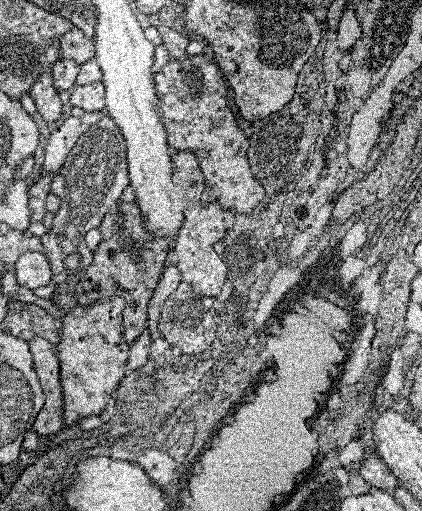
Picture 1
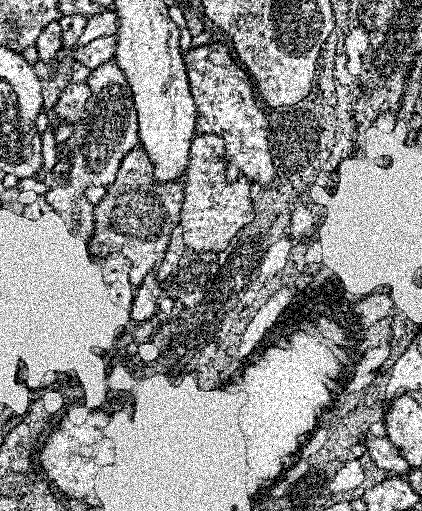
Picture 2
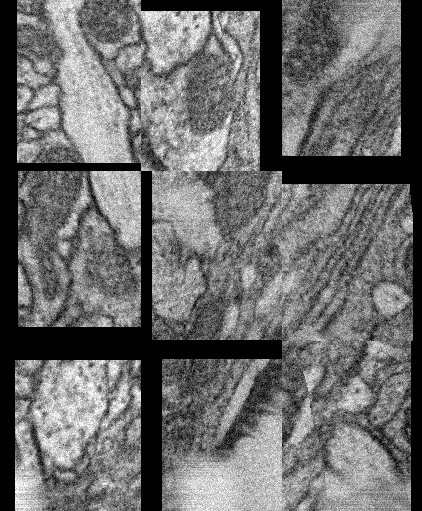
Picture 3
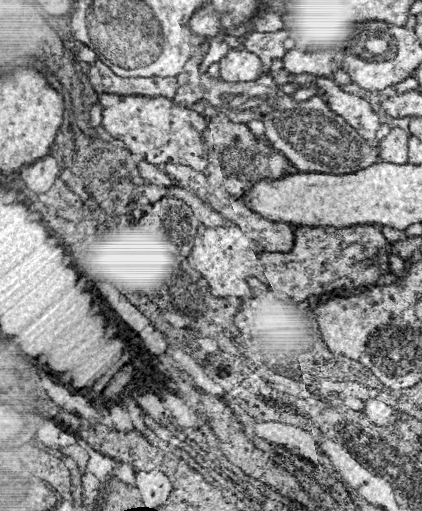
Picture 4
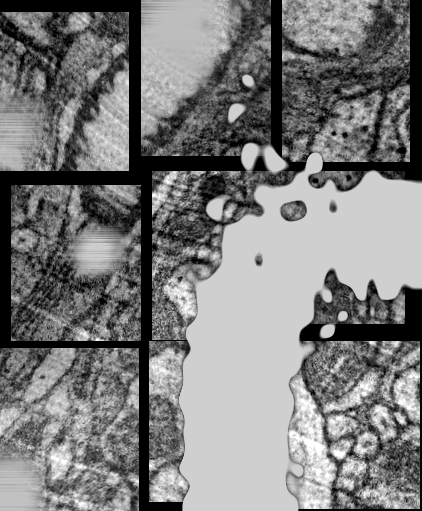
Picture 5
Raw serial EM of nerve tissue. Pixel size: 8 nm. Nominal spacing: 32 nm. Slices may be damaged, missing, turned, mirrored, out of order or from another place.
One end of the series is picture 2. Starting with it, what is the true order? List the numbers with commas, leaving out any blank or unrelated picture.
2, 3, 4, 1, 5

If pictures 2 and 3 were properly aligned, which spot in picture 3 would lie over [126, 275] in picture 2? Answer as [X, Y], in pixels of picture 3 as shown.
[104, 367]

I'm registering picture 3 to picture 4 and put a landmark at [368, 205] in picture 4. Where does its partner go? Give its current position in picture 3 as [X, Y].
[110, 145]

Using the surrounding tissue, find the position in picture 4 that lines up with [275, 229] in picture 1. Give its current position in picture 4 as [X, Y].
[210, 343]

